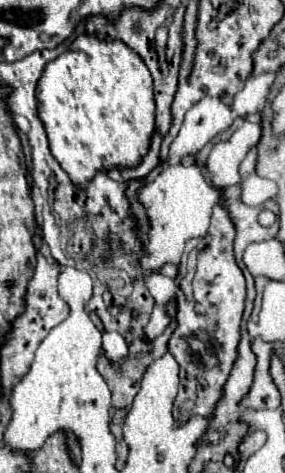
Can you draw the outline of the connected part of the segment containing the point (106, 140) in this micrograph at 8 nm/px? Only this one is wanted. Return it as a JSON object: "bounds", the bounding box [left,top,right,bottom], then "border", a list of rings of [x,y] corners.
{"bounds":[36,35,154,187],"border":[[[78,35],[72,43],[72,47],[58,55],[54,61],[46,63],[38,85],[36,85],[36,99],[38,99],[38,117],[44,125],[44,131],[48,135],[48,143],[50,143],[50,151],[54,155],[54,159],[60,163],[60,167],[70,175],[72,183],[78,183],[80,187],[84,187],[100,169],[112,169],[112,167],[136,167],[142,159],[142,155],[146,155],[148,151],[148,143],[150,143],[150,135],[154,133],[154,95],[152,95],[152,79],[150,79],[150,71],[148,67],[142,63],[140,55],[136,51],[132,51],[126,43],[118,41],[118,39],[100,39],[98,35]]]}

